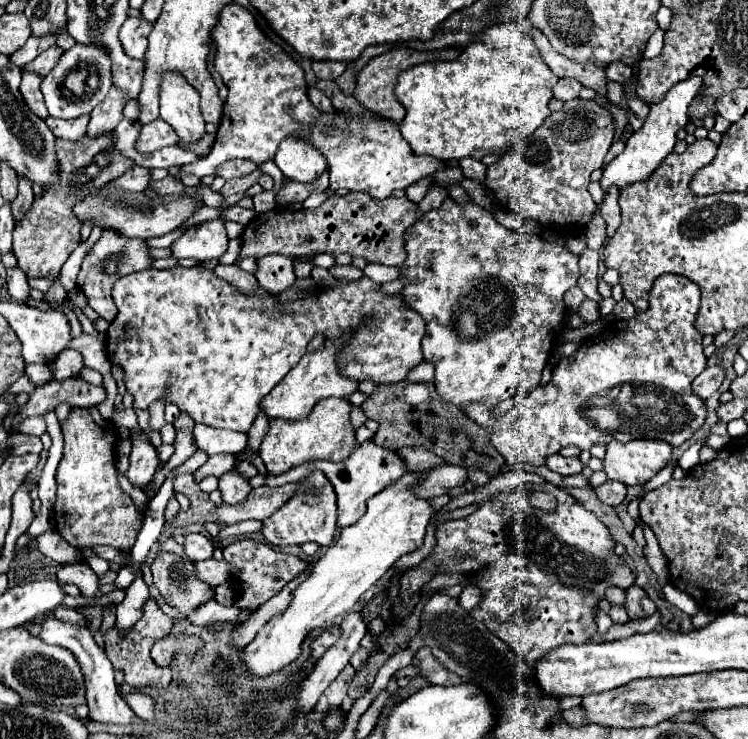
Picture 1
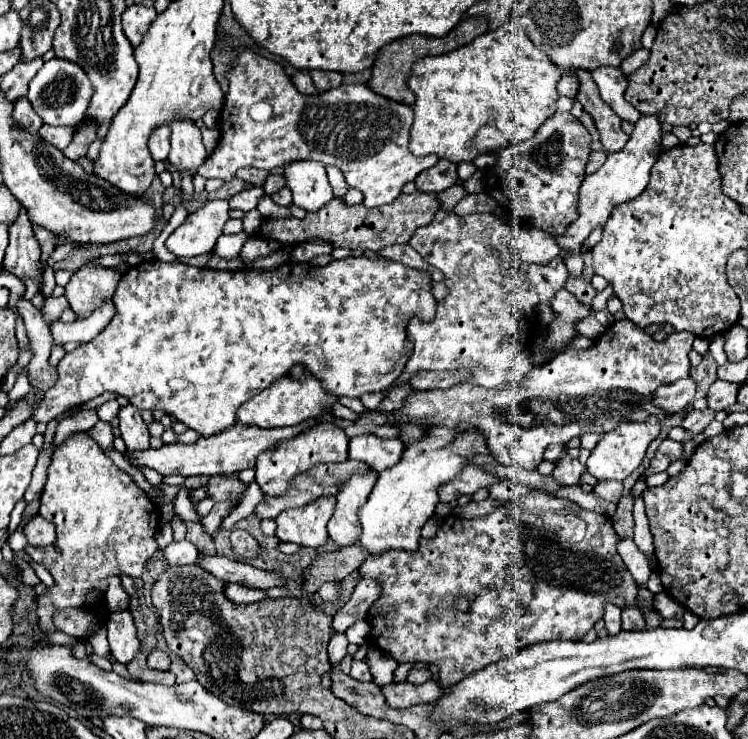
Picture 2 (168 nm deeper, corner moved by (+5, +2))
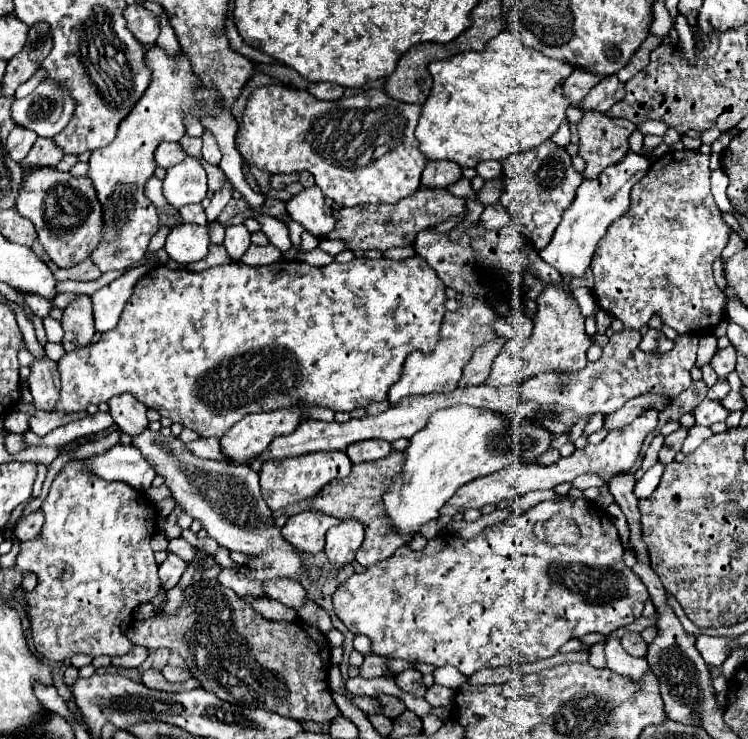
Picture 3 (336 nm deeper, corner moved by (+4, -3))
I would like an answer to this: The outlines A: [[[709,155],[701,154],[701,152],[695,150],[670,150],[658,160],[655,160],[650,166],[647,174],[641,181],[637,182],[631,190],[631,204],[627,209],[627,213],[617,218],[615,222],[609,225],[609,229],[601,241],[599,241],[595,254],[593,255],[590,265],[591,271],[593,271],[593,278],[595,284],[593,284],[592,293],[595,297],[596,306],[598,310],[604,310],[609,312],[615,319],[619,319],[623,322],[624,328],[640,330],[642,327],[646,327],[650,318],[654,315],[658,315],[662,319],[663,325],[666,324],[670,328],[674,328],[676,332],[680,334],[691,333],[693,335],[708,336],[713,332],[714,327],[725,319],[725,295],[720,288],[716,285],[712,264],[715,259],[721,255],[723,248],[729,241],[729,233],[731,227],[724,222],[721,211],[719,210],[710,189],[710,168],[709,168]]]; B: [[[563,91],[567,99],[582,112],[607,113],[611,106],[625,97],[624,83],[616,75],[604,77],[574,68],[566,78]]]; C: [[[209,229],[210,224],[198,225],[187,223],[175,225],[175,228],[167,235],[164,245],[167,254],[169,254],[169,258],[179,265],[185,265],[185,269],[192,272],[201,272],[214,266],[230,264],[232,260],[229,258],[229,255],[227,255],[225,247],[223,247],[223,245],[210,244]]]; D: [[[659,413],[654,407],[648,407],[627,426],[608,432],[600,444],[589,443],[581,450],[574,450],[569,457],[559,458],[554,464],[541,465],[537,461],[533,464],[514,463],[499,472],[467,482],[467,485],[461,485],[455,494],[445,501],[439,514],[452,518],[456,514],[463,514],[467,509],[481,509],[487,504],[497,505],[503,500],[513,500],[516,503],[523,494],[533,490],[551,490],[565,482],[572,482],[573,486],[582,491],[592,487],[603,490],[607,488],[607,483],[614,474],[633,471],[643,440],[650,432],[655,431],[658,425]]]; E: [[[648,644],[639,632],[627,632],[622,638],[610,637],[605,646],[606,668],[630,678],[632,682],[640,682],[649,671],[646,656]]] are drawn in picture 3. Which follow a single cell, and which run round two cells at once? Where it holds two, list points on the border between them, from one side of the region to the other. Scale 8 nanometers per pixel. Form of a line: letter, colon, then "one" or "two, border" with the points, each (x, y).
A: one
B: two, border (603, 76), (590, 91), (578, 106)
C: two, border (210, 244), (203, 257), (185, 265)
D: two, border (572, 482), (581, 473), (591, 472), (600, 475), (606, 483)
E: two, border (620, 639), (620, 645), (628, 653), (634, 657), (643, 657)

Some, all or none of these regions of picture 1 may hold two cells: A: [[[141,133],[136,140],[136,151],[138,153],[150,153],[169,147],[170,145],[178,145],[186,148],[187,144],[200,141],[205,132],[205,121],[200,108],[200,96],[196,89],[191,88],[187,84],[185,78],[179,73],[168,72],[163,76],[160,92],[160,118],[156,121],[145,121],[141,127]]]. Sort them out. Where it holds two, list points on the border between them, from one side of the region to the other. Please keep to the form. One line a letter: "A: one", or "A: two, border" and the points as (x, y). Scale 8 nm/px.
A: two, border (159, 118), (162, 118), (174, 130), (177, 144)

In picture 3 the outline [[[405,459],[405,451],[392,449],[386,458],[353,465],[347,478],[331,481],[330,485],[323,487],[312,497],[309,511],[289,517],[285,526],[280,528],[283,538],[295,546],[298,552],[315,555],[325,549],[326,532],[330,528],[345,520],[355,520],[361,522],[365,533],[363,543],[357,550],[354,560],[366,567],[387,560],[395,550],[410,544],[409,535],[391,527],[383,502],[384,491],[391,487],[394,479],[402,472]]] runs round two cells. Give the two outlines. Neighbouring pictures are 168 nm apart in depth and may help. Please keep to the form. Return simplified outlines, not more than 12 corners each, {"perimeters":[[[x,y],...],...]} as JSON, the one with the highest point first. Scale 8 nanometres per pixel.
{"perimeters":[[[405,451],[355,464],[310,508],[361,522],[354,558],[368,567],[410,544],[391,527],[384,491],[402,472]],[[310,509],[291,515],[280,530],[298,552],[325,549],[339,518]]]}

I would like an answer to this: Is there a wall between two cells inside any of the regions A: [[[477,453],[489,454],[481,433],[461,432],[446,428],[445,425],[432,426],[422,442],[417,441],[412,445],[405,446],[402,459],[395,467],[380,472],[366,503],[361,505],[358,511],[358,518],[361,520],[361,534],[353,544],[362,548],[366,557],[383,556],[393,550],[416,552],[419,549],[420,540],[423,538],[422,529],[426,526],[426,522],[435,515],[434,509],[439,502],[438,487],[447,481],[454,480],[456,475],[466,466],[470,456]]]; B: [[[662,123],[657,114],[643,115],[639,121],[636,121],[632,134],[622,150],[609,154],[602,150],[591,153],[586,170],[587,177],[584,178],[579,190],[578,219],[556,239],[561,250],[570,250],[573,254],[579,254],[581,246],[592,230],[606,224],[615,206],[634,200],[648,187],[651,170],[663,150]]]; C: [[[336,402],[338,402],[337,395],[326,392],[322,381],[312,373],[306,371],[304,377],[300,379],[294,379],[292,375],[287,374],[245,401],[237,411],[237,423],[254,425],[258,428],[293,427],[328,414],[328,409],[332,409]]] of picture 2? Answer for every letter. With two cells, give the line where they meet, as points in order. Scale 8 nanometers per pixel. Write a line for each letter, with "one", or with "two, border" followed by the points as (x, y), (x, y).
A: one
B: two, border (607, 154), (604, 162), (595, 171), (587, 175)
C: one

